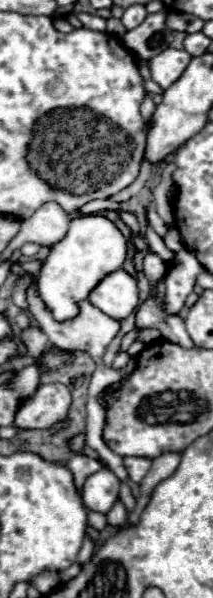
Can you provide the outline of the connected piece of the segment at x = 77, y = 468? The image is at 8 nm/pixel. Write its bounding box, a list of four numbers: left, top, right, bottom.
[67,455,103,489]

